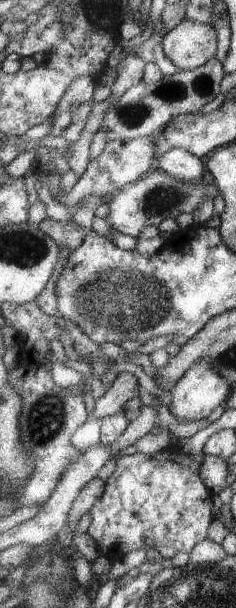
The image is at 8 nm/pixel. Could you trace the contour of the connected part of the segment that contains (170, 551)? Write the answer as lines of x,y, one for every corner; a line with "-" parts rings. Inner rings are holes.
170,448
154,455
138,451
132,456
120,456
117,470
107,479
104,495
90,510
92,522
88,533
97,541
101,555
113,562
134,550
154,547
164,559
174,559
180,551
189,554
201,541
208,540
214,513
210,500
213,495
199,472
204,458
204,453
191,456
180,448
179,451

